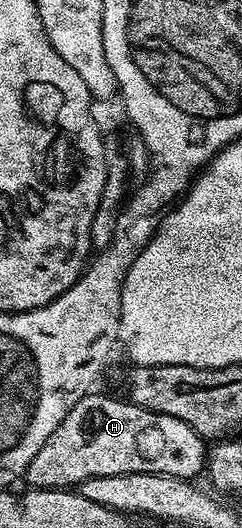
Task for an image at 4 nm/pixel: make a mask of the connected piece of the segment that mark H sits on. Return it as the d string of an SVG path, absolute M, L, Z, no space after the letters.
M90 392L80 398L63 416L59 428L47 436L47 444L35 452L35 460L26 468L23 478L29 481L30 487L39 490L56 490L58 488L77 488L83 480L95 476L119 476L131 472L151 472L166 474L186 480L196 479L196 474L206 469L207 442L183 420L175 416L163 415L159 412L144 410L134 406L128 400L120 402L117 398L108 398L105 394Z

